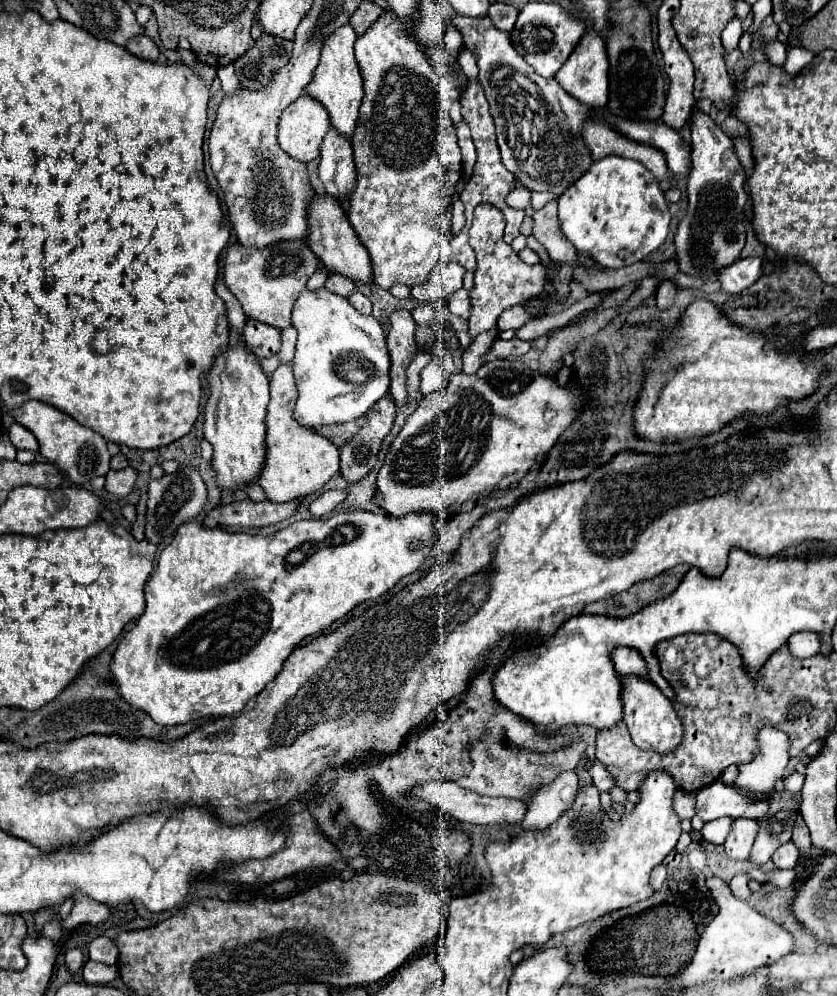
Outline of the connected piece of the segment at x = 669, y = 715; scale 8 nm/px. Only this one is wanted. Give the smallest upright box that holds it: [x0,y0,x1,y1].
[618,675,682,753]

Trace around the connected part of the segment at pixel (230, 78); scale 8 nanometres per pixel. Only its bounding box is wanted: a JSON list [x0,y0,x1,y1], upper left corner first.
[217,65,240,95]

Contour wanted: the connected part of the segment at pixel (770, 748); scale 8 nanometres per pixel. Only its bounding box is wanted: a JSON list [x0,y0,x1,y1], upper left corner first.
[734,727,790,795]

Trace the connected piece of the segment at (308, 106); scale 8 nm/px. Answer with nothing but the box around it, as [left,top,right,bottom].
[278,93,328,163]

